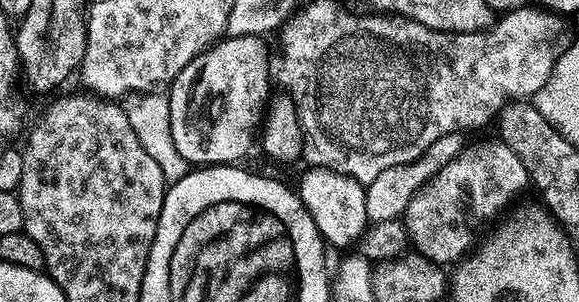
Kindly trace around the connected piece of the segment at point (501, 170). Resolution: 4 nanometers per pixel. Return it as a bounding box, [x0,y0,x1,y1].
[403,139,530,265]

